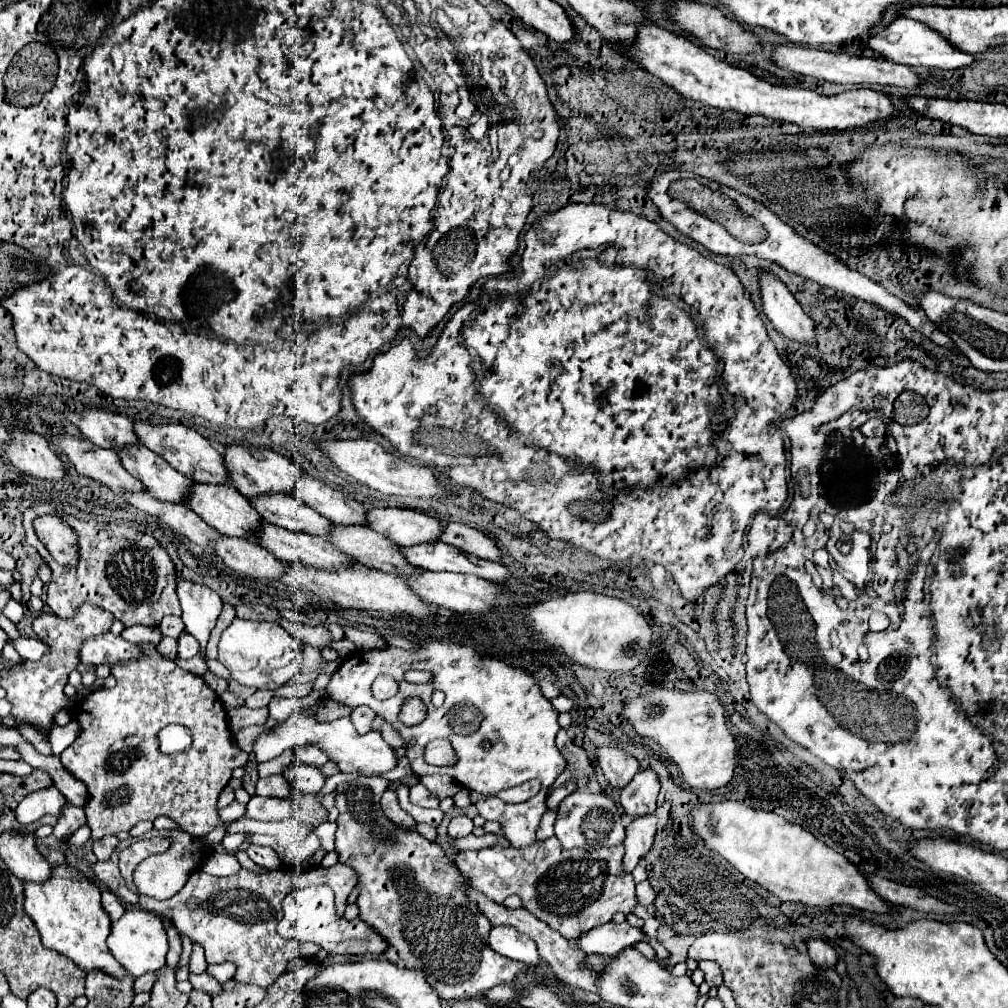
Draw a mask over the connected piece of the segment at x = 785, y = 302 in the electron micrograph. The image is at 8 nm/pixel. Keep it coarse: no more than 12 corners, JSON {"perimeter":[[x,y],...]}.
{"perimeter":[[759,271],[763,313],[785,337],[815,341],[815,323],[773,273]]}

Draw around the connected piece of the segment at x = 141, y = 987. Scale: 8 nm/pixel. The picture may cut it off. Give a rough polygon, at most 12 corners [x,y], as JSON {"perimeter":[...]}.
{"perimeter":[[155,973],[135,979],[135,995],[149,993],[155,983]]}

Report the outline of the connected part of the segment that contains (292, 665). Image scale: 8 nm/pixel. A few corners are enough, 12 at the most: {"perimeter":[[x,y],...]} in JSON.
{"perimeter":[[235,617],[217,659],[231,679],[277,689],[299,673],[303,643],[277,623]]}

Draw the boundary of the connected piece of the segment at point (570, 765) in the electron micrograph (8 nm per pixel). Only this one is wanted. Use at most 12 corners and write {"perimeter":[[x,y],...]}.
{"perimeter":[[565,729],[557,733],[557,747],[567,767],[550,787],[567,779],[589,779],[593,767],[585,749],[577,747]]}

